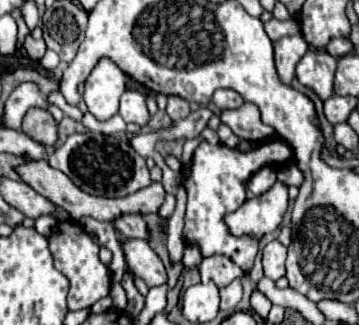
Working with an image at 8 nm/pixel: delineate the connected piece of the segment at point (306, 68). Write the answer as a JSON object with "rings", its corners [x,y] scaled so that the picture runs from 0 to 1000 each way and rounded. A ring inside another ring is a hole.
{"rings":[[[858,154],[825,197],[825,234],[836,258],[869,271],[897,308],[930,289],[925,277],[930,215],[936,215],[936,178],[919,172],[914,160],[886,154]]]}

